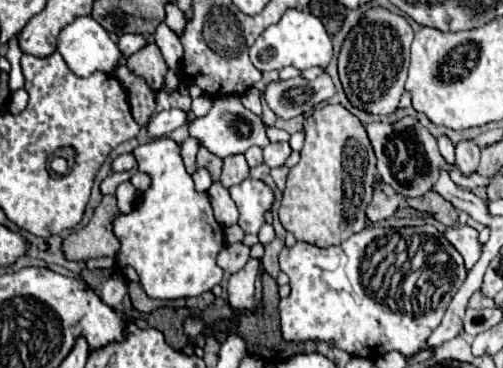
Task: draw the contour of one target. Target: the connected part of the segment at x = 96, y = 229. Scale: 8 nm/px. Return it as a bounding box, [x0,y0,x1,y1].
[62,195,120,261]

